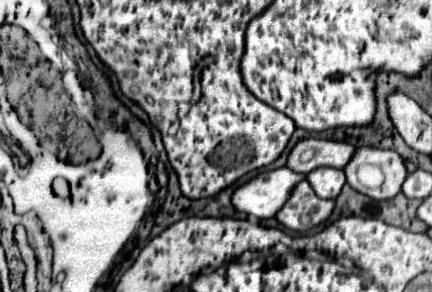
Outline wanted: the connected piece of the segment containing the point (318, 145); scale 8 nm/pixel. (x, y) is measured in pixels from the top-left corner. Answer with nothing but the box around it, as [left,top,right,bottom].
[287,138,353,174]

